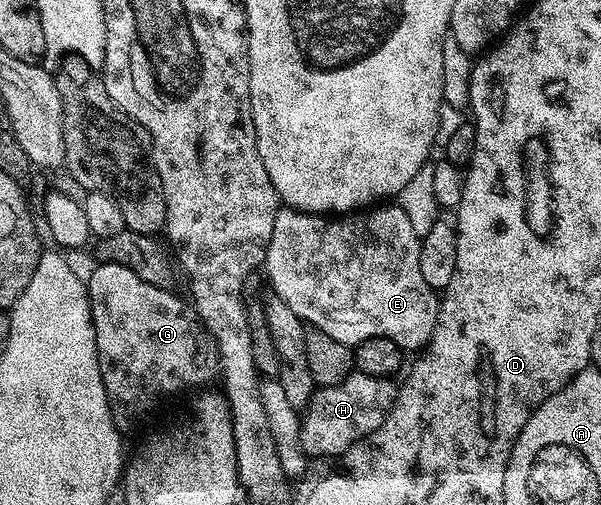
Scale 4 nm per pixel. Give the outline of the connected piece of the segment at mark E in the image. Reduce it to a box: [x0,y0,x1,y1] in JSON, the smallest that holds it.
[265,202,440,353]

